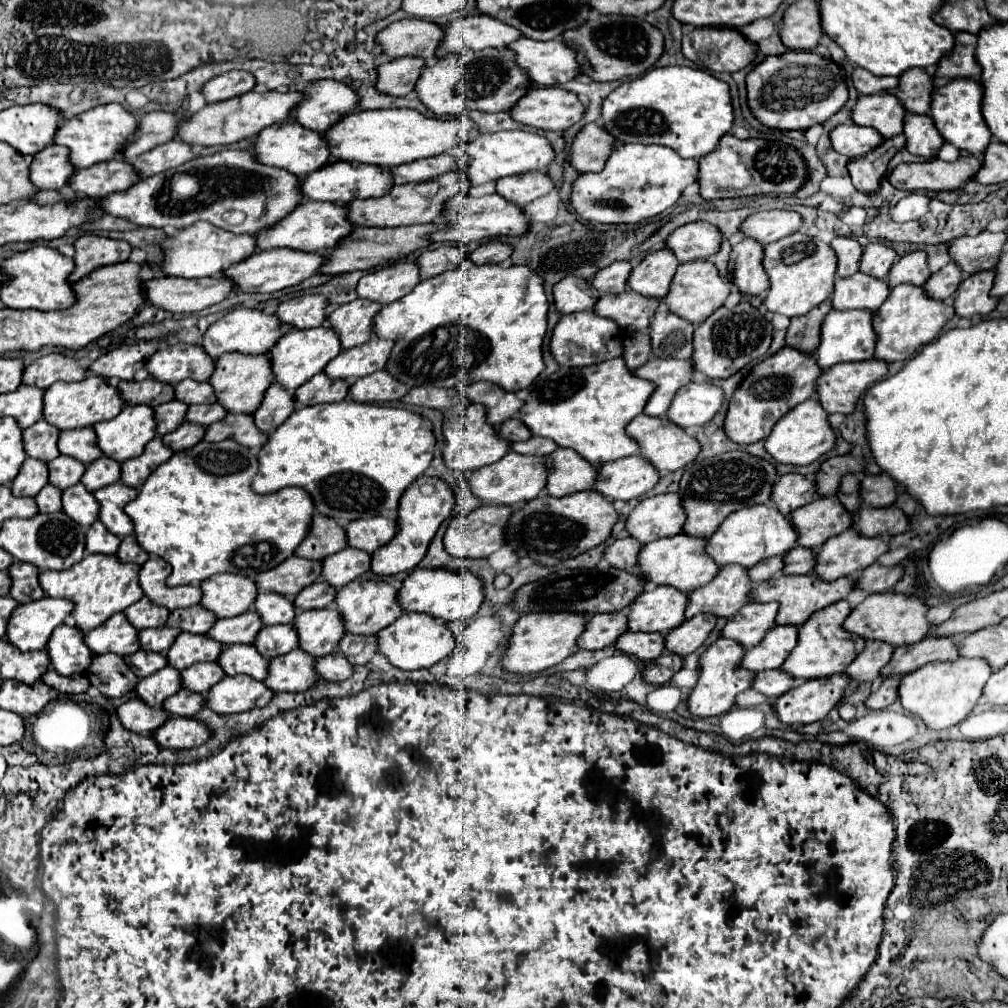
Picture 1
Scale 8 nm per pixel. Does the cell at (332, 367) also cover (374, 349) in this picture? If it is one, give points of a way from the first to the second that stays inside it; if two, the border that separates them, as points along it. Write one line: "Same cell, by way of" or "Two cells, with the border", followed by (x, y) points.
Same cell, by way of (333, 368), (359, 368)

